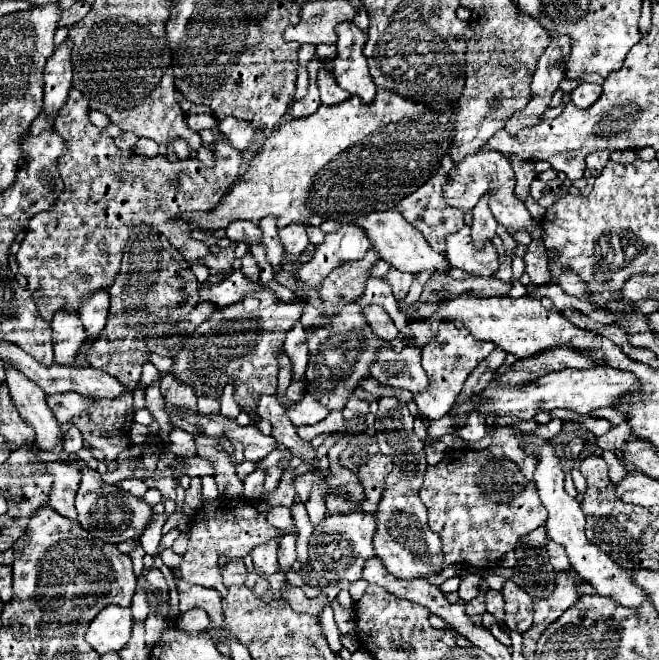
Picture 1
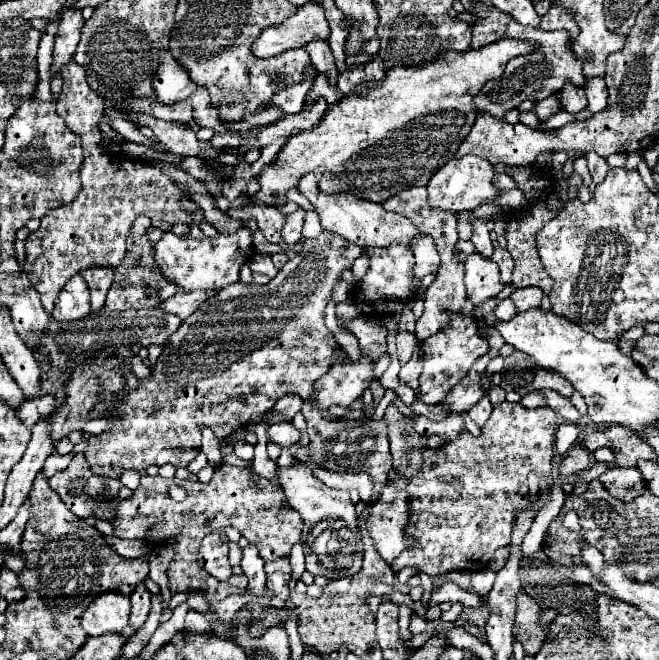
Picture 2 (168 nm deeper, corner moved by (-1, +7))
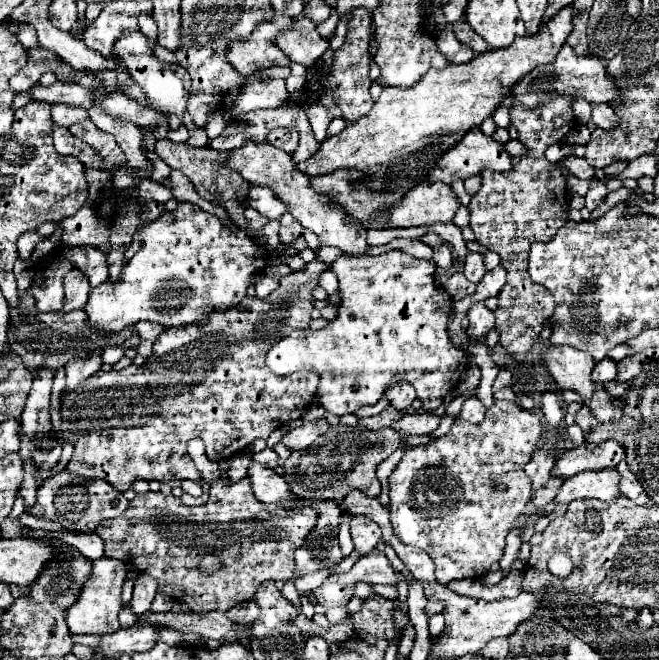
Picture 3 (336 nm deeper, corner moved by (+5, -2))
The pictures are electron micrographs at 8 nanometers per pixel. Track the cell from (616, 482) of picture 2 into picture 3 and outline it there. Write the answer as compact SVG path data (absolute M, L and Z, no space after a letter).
M600 470L600 472L586 472L568 478L560 492L556 494L556 502L572 502L576 498L598 498L602 502L616 502L620 496L618 490L618 470Z

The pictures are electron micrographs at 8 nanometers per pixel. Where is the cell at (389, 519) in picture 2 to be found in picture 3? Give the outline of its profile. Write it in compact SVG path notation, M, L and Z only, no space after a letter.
M352 518L350 532L352 532L352 540L354 540L354 546L356 546L356 552L360 556L370 554L382 542L380 526L376 522L368 520L368 518Z

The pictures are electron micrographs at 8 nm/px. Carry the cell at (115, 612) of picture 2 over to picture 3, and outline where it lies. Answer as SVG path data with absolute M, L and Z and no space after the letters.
M100 558L94 560L94 568L92 568L92 580L86 582L86 586L82 588L82 594L78 596L78 602L74 602L68 608L68 628L72 634L96 634L96 636L104 636L104 634L112 634L114 630L118 630L118 612L122 610L124 602L120 598L122 592L122 584L126 580L128 568L122 560L114 560L114 558Z

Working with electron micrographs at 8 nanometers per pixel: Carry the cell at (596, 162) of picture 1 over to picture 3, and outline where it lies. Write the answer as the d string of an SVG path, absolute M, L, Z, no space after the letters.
M598 178L590 180L590 188L588 188L588 194L584 198L586 200L586 208L594 210L606 198L606 194L608 194L608 188Z

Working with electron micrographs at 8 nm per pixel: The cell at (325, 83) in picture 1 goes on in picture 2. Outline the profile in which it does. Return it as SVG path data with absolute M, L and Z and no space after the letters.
M312 39L308 45L306 45L306 51L310 55L310 61L312 65L320 71L320 73L326 73L328 75L328 81L332 85L336 85L336 65L334 65L334 55L328 47L328 41L326 39Z

